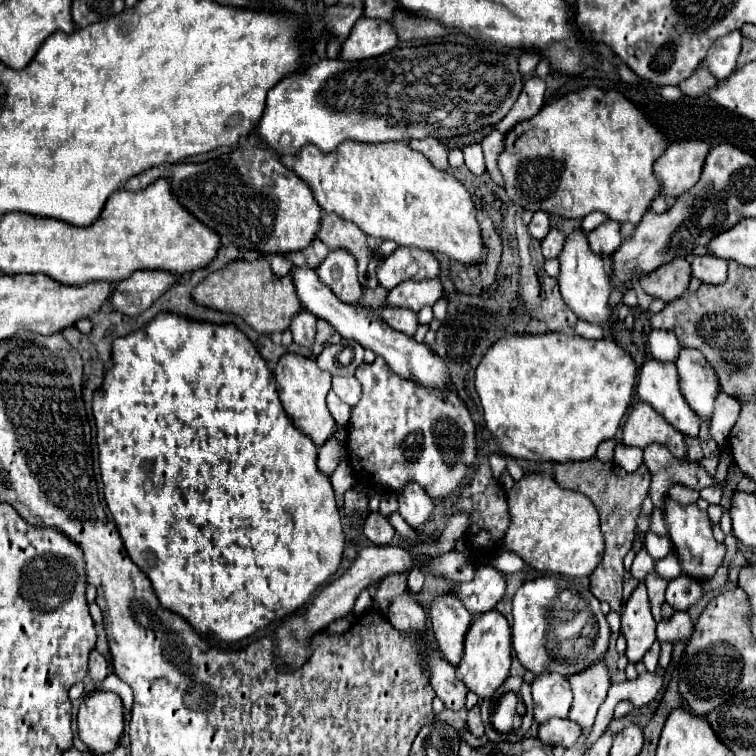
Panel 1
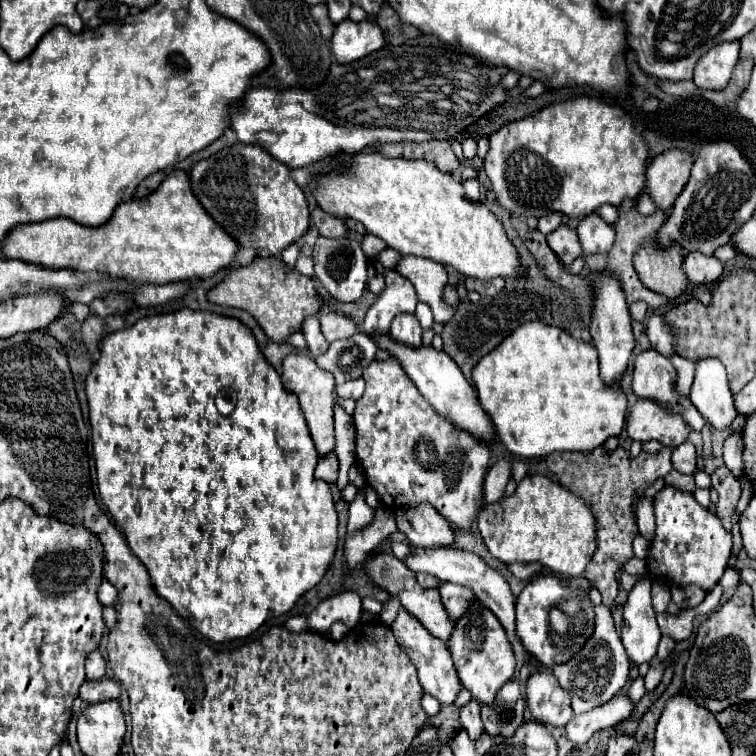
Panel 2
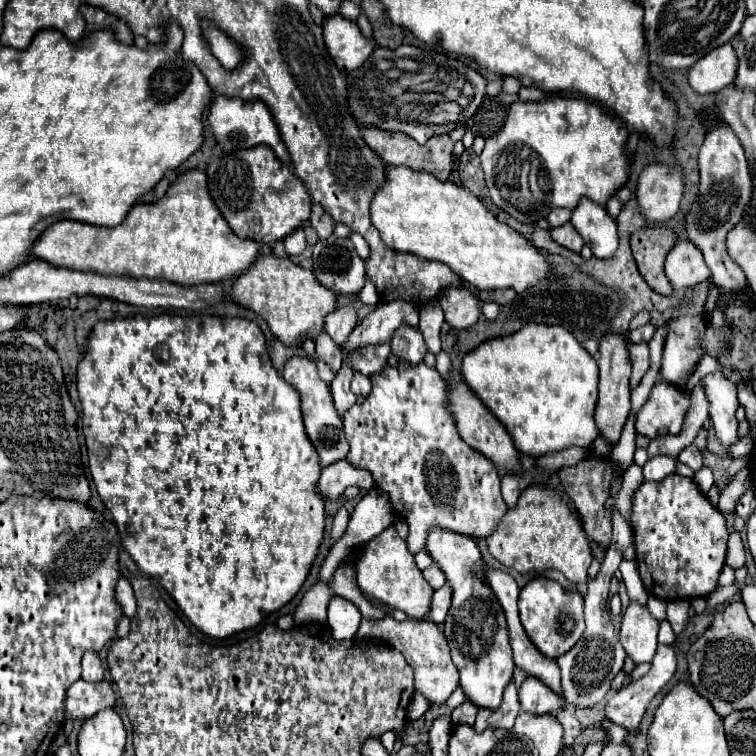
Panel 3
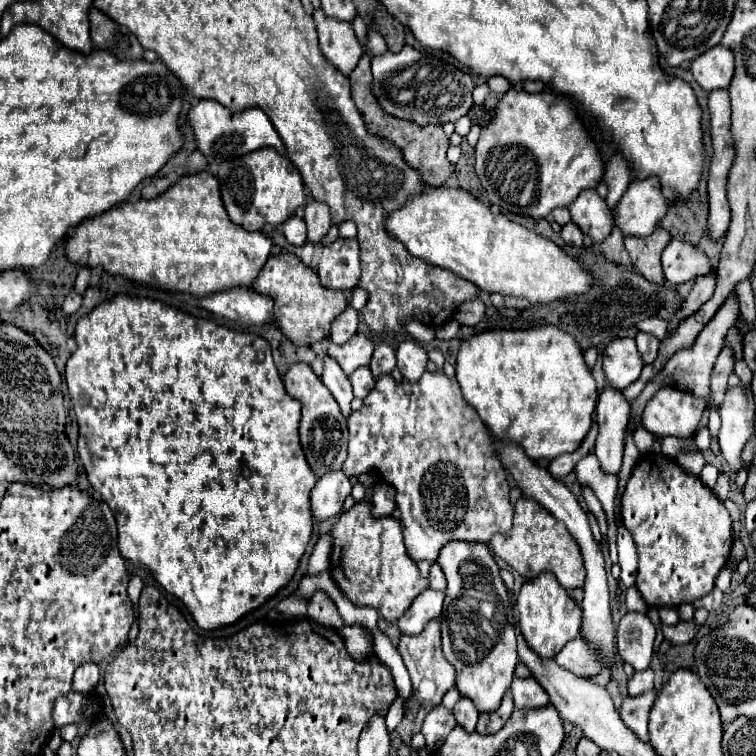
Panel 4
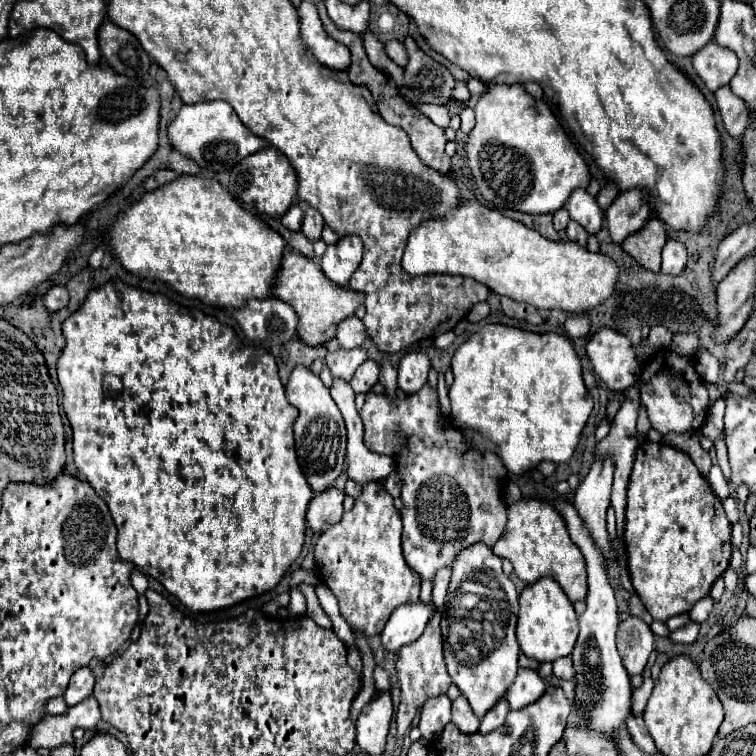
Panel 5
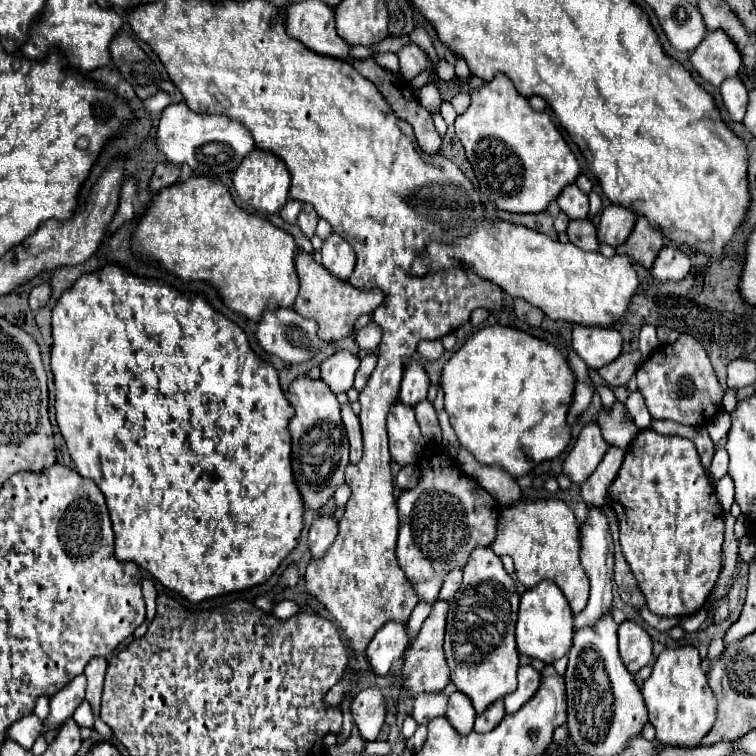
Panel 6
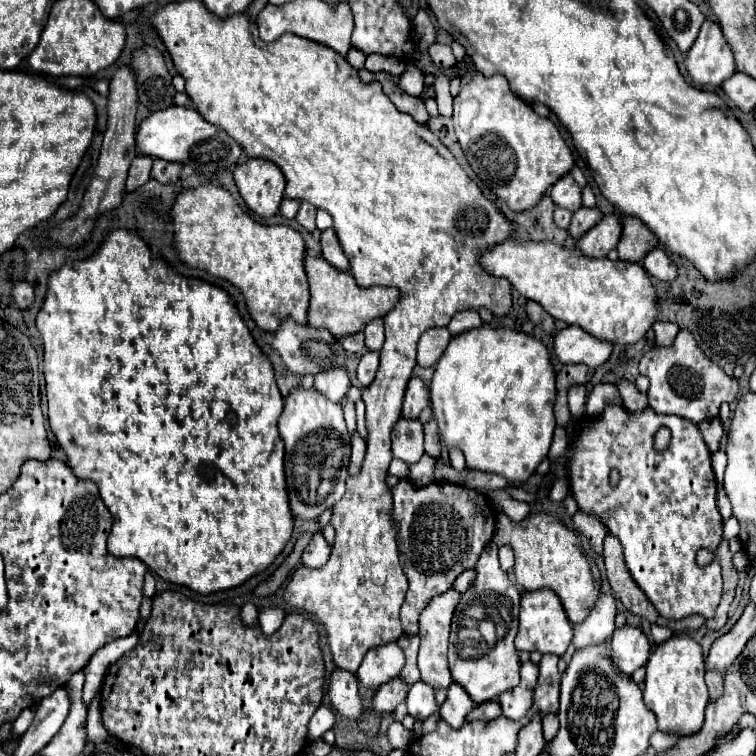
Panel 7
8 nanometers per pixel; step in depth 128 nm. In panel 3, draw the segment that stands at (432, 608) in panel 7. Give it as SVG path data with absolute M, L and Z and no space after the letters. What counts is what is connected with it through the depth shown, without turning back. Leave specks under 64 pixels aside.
M386 616L384 620L376 620L376 622L362 620L358 636L360 638L368 638L368 636L382 638L390 646L400 650L406 656L412 670L414 670L416 690L420 694L424 694L432 704L444 704L450 698L450 694L458 688L458 672L456 672L456 666L452 664L450 648L446 644L446 636L444 636L444 632L440 630L438 624L418 622L418 620L412 620L412 618L408 618L404 622L398 622L390 616Z

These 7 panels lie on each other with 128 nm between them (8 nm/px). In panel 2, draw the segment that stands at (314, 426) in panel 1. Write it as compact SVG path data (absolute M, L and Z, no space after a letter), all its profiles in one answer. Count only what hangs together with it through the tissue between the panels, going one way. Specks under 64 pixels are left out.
M288 354L282 362L282 384L288 392L298 396L300 408L308 420L308 428L312 434L312 440L316 444L316 450L320 456L334 450L334 376L304 354Z

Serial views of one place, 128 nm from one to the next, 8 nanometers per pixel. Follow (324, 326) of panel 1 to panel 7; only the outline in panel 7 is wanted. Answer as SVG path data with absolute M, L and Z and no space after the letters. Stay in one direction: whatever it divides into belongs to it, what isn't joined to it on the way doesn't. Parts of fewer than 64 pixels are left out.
M382 318L372 320L372 322L364 328L364 334L366 334L366 346L368 346L368 350L380 350L382 344L384 344Z

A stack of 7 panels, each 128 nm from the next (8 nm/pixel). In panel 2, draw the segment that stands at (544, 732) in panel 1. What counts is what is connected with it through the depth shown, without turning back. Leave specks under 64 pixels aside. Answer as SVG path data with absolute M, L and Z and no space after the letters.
M624 694L614 696L608 704L598 706L598 708L586 712L586 714L574 716L564 726L566 728L566 738L576 746L586 744L594 732L610 728L610 726L626 720L630 716L632 708L634 708L634 704Z

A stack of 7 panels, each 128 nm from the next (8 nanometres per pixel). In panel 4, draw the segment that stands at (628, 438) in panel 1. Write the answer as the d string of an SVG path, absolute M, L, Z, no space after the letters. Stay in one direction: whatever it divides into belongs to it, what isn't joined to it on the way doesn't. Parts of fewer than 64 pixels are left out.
M660 388L642 412L642 426L656 438L690 438L700 422L706 402L678 388Z

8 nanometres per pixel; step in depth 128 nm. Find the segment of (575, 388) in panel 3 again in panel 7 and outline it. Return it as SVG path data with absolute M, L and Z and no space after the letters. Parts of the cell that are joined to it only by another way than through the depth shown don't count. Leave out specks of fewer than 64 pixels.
M476 328L454 336L436 364L430 384L432 410L438 420L438 432L446 446L458 446L466 456L466 466L482 472L494 472L514 482L526 482L536 466L548 456L554 420L556 372L548 348L524 332L510 328Z

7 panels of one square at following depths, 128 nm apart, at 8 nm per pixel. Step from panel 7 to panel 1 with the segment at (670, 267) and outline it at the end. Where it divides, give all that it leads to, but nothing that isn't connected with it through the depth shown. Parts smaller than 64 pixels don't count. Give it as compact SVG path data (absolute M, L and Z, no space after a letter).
M698 256L692 260L692 274L706 284L722 284L726 278L726 262L714 256Z

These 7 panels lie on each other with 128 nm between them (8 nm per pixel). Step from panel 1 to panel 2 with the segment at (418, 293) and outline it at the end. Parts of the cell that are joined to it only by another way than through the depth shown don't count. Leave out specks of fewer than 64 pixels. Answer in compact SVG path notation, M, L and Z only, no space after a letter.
M380 264L376 270L384 276L386 286L364 318L364 324L362 324L364 332L374 332L374 330L388 332L390 322L394 320L396 314L402 314L402 312L412 314L418 304L416 290L412 288L412 284L408 284L408 280L404 280L396 272L382 270Z

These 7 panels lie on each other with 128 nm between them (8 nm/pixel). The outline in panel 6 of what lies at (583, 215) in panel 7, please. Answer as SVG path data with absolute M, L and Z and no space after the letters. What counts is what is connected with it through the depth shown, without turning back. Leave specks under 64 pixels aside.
M570 220L568 224L568 236L570 242L576 244L582 250L598 250L598 238L596 238L596 228L592 226L590 220Z

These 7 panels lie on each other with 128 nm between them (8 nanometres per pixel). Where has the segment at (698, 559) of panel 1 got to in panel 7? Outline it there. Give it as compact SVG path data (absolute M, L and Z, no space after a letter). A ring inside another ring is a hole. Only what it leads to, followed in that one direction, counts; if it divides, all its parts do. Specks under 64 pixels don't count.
M606 406L600 418L580 420L580 428L568 456L570 490L582 512L594 514L614 536L620 538L632 578L646 592L662 618L680 620L692 614L710 618L714 616L722 594L720 562L714 558L706 566L696 564L696 552L700 548L716 554L722 540L722 516L716 508L716 478L712 472L710 452L696 424L680 416L662 416L650 410L652 408L642 414L632 414L620 406ZM662 426L670 428L672 440L666 450L656 450L654 434ZM610 470L618 470L618 484L610 482Z

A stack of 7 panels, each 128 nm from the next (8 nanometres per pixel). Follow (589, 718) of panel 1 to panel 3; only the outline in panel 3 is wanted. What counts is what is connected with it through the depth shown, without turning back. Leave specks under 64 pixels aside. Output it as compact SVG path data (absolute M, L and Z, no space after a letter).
M612 508L612 514L614 514L612 546L606 550L606 558L602 562L598 576L588 582L588 594L584 596L584 600L586 600L586 606L584 606L586 632L570 652L566 652L564 656L560 656L560 660L556 660L560 666L564 698L576 710L586 710L586 708L600 704L608 696L608 692L612 688L612 680L622 670L624 660L626 660L626 652L624 652L618 636L614 634L614 626L612 626L610 612L608 612L608 584L610 584L610 578L614 576L614 572L618 570L618 564L622 562L620 548L624 548L632 542L632 532L616 508Z

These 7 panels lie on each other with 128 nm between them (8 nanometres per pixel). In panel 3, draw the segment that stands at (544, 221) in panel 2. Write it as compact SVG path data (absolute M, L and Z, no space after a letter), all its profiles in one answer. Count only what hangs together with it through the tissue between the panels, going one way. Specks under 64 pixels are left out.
M554 208L548 214L548 224L550 224L550 228L558 228L558 226L570 222L570 216L572 216L572 212L568 208Z

